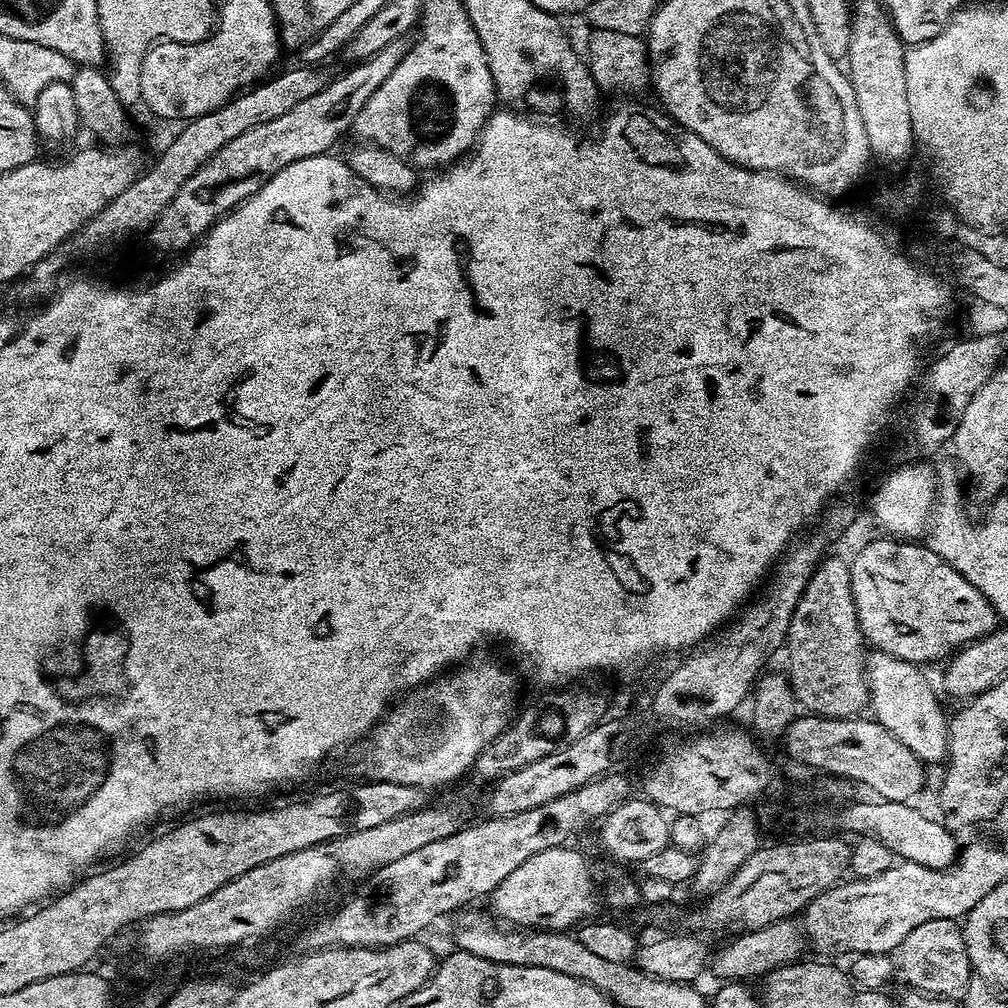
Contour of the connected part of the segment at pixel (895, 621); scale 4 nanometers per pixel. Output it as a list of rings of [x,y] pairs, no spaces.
[[[887,538],[888,540],[872,540],[869,544],[864,544],[856,552],[856,557],[851,557],[848,569],[850,570],[850,586],[854,594],[854,606],[858,614],[858,622],[860,623],[860,633],[863,634],[865,641],[875,651],[885,652],[894,658],[898,658],[902,662],[910,662],[921,666],[929,666],[935,660],[943,661],[945,658],[951,657],[953,653],[964,647],[965,644],[973,644],[975,640],[980,640],[984,636],[989,636],[991,632],[995,632],[998,627],[998,617],[992,604],[984,595],[977,590],[970,582],[966,582],[966,578],[962,578],[962,574],[958,574],[958,570],[954,570],[954,566],[950,566],[938,554],[934,554],[934,550],[925,546],[920,542],[905,542],[900,538]]]

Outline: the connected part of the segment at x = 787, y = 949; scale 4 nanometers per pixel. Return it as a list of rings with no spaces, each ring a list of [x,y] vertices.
[[[792,918],[733,935],[731,939],[729,944],[722,945],[717,952],[715,949],[710,960],[710,972],[712,968],[720,982],[752,982],[755,976],[760,978],[776,968],[795,964],[805,955],[806,940],[801,925]]]

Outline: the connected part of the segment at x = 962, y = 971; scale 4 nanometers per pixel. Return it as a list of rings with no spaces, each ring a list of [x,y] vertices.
[[[934,918],[934,922],[914,926],[900,943],[894,959],[899,979],[904,979],[909,989],[929,996],[941,996],[944,1000],[963,1001],[974,978],[972,963],[966,954],[964,929],[955,920]]]

